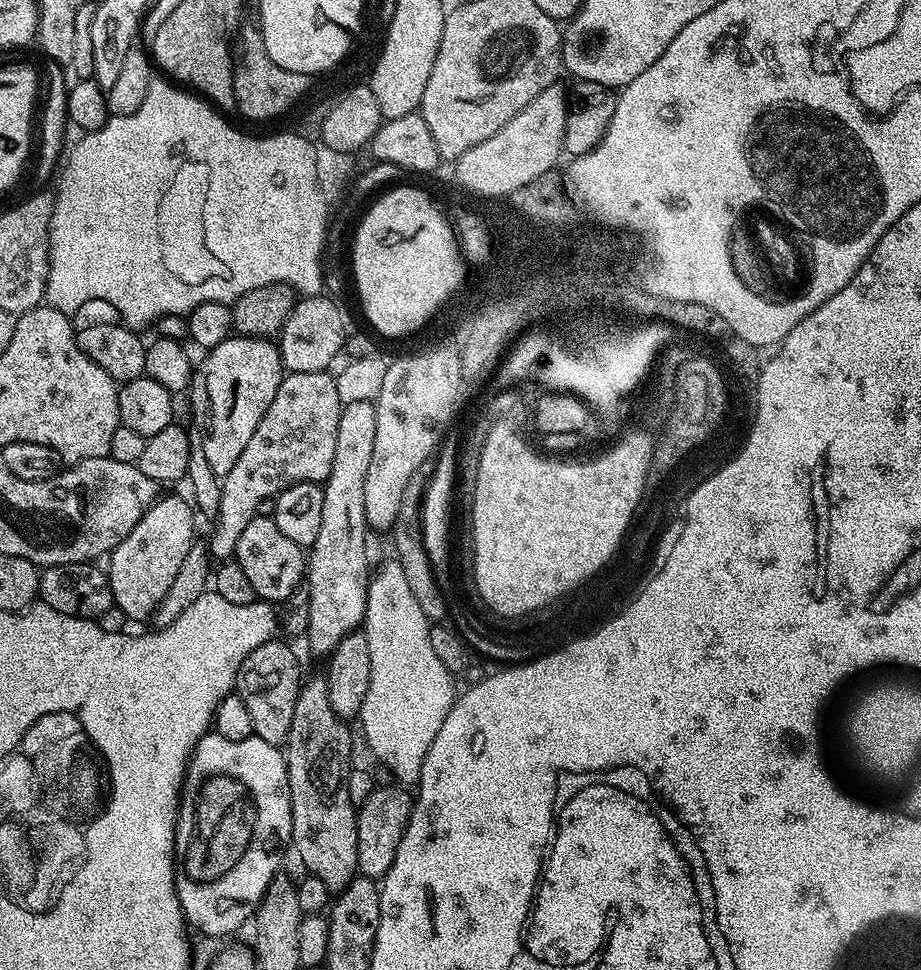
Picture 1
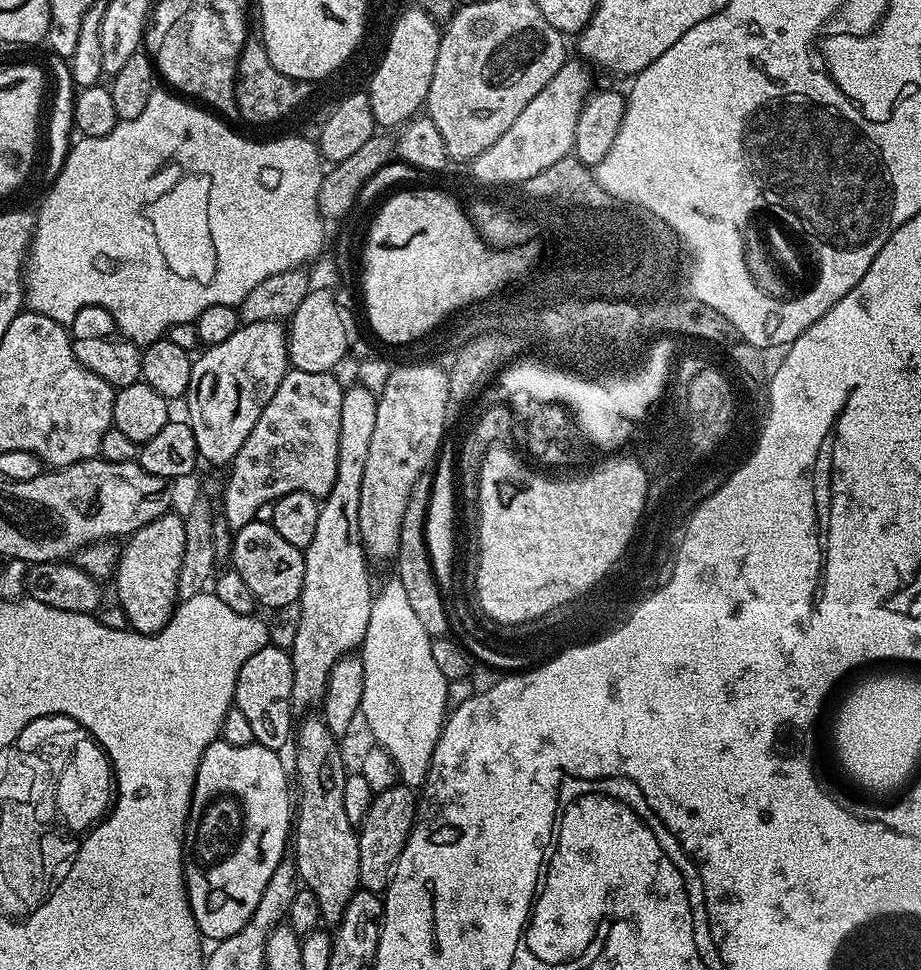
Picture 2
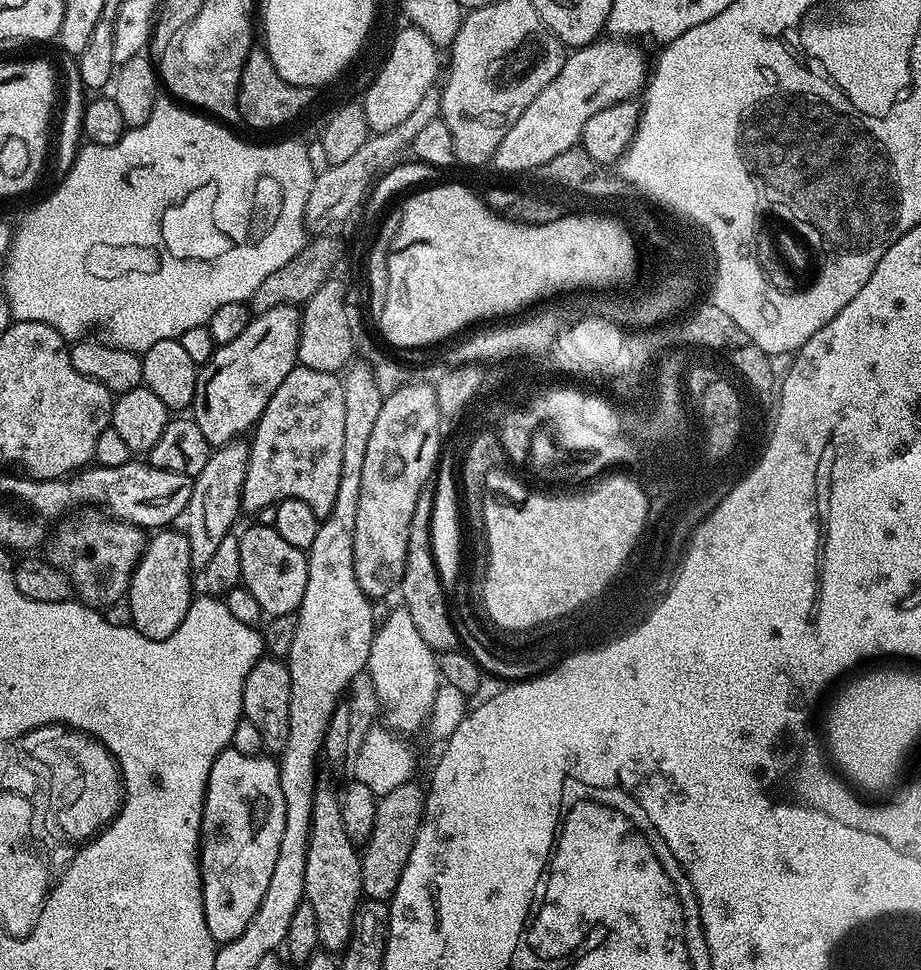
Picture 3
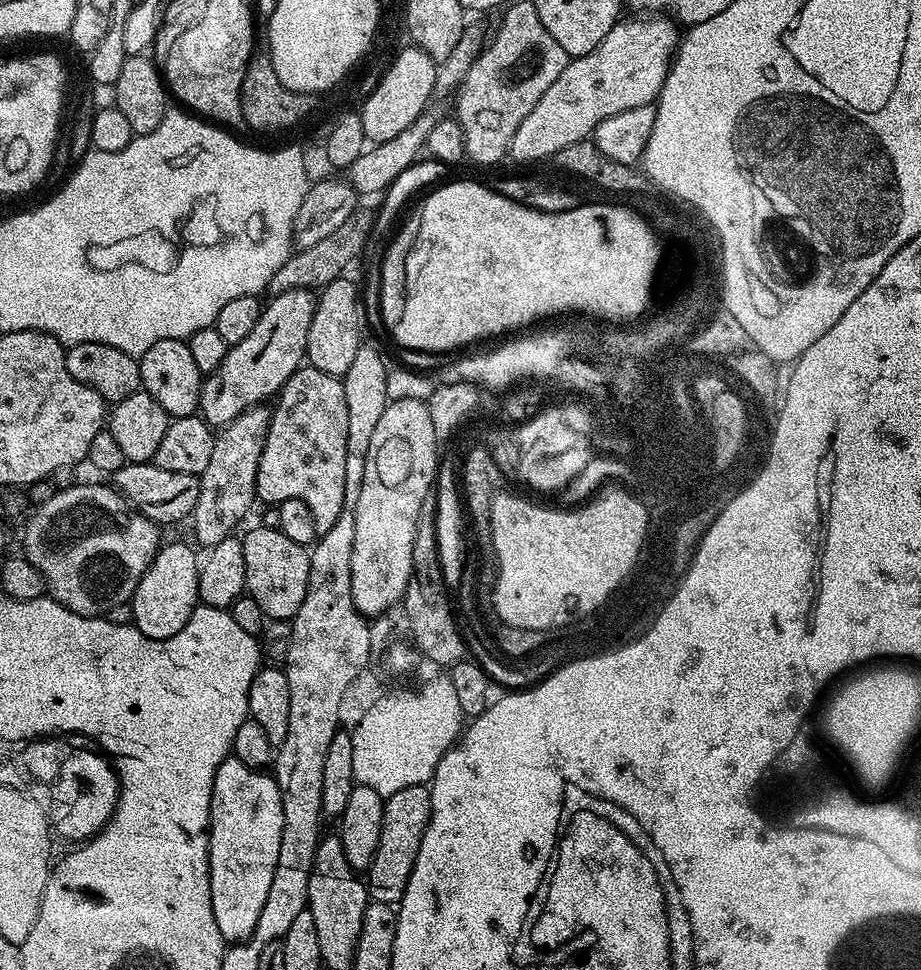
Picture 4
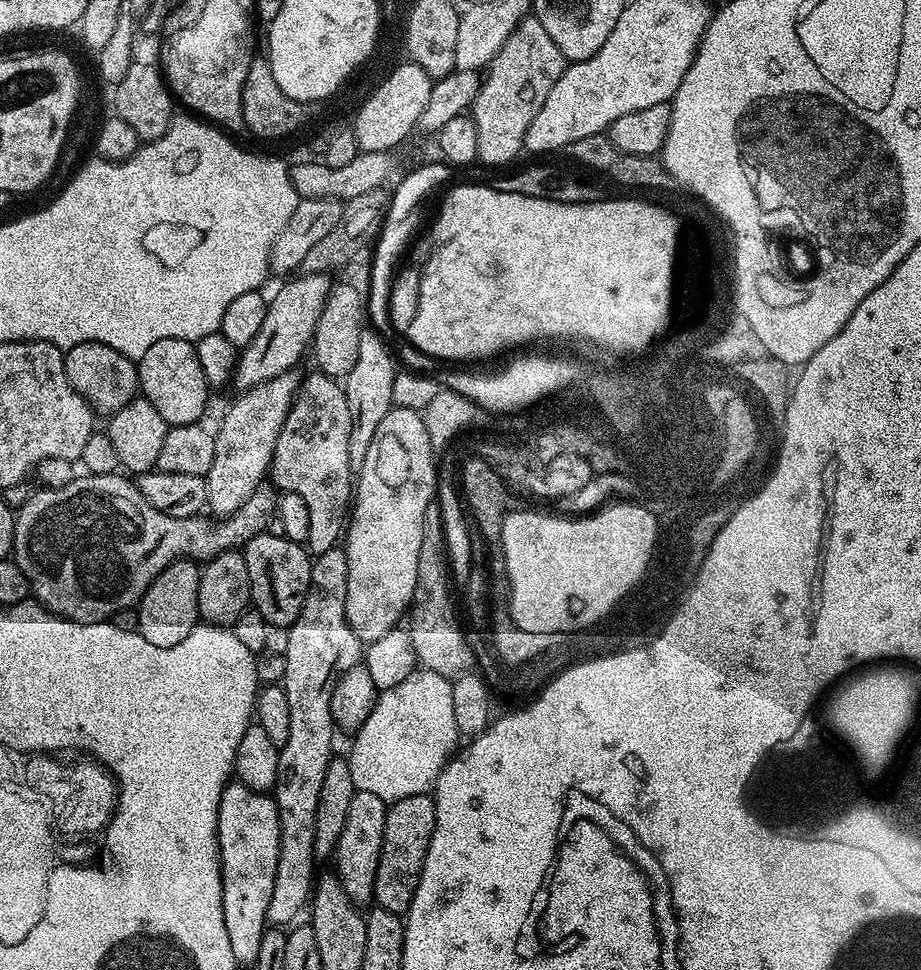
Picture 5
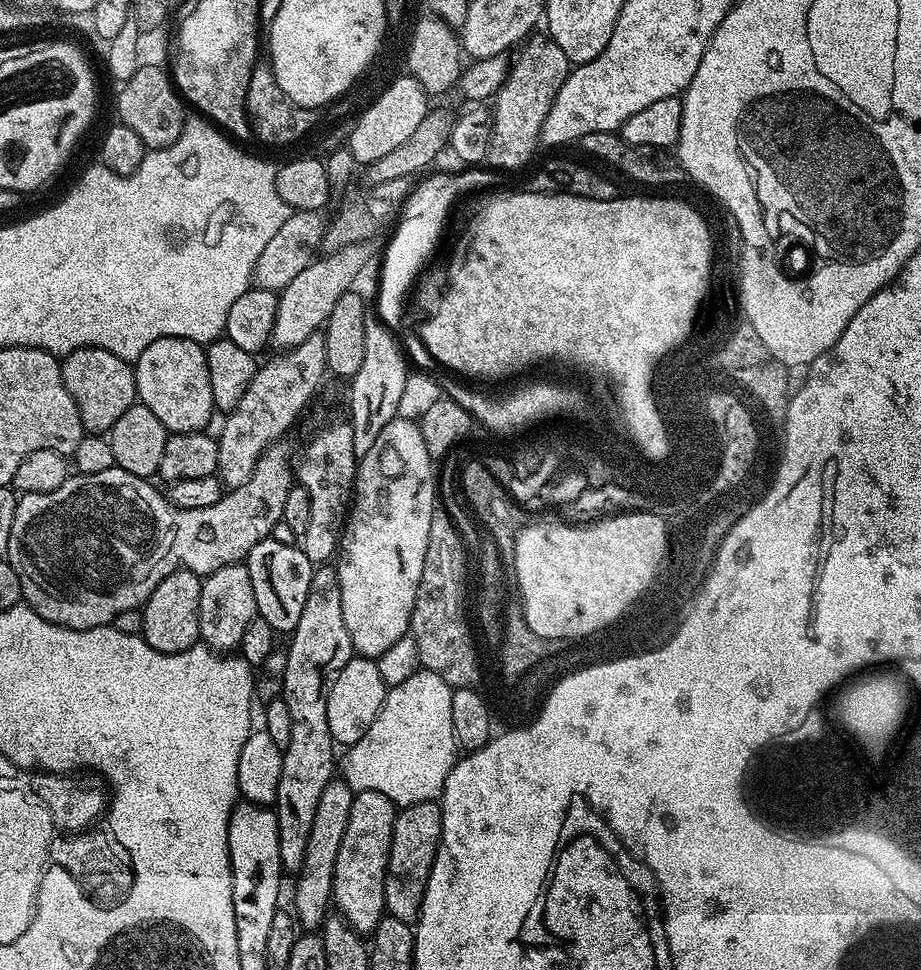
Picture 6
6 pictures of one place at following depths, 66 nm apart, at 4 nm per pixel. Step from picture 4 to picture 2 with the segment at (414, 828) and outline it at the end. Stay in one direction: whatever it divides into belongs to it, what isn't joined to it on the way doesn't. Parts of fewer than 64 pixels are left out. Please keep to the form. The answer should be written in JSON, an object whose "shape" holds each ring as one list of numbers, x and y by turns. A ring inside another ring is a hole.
{"shape":[[399,782,391,788,375,793,370,802,370,810,366,810,366,818,358,826,358,870,360,871,360,888,365,892,383,893,388,883,392,881,392,873,402,854,404,844,408,841,408,836,412,832,412,824,416,820,416,809,418,807,418,796,411,788]]}

